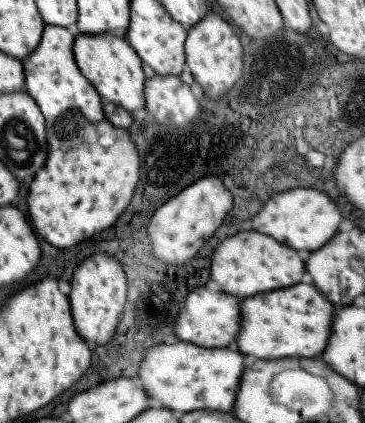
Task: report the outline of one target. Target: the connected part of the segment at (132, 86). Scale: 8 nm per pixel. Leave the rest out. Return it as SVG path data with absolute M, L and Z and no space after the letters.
M75 32L72 53L79 72L95 87L103 102L112 102L130 115L135 111L146 110L142 91L145 78L141 71L141 60L121 35L84 35Z

